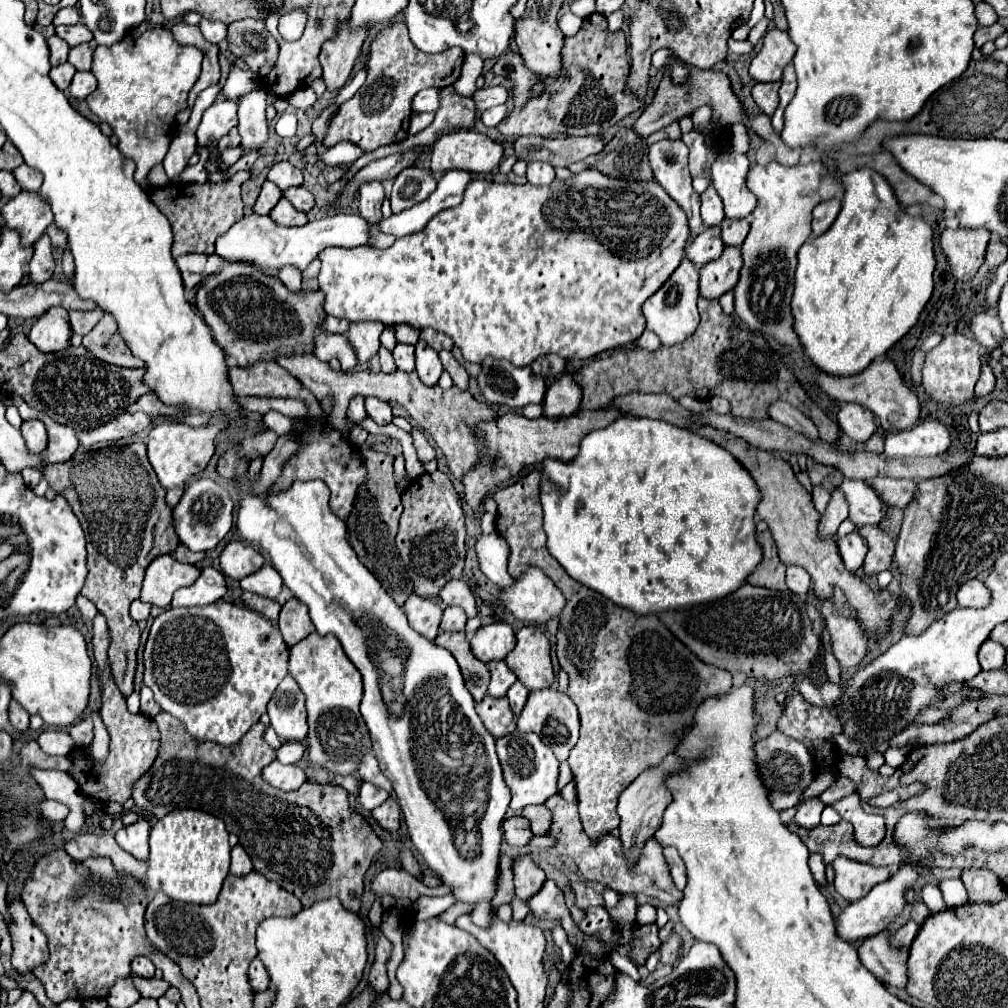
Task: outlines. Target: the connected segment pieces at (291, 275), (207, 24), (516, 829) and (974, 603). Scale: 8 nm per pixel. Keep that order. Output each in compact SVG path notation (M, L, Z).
M288 267L288 269L282 269L280 273L278 273L278 279L290 289L290 291L300 291L300 279L302 279L302 273L298 271L298 269L292 269L292 267Z
M204 17L204 19L200 19L198 27L210 43L220 43L226 37L226 25L222 21L212 21L212 19Z
M512 817L504 821L502 829L504 829L504 839L508 841L508 845L514 845L514 847L526 847L528 841L534 837L530 829L530 821L522 817Z
M970 579L958 589L958 607L984 607L988 603L986 585L980 579Z

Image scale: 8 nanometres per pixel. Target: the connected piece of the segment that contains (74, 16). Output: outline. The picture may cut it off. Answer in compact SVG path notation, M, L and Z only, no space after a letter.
M64 7L56 13L54 17L54 25L76 25L80 21L80 15L78 15L78 9L76 7Z

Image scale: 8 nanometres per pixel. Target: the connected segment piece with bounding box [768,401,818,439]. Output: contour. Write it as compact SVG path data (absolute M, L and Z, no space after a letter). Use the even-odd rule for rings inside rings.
M774 401L768 407L768 415L770 415L770 419L774 419L774 421L778 421L778 423L806 435L808 439L818 439L816 425L808 417L804 417L804 413L800 413L796 407L792 407L784 401Z

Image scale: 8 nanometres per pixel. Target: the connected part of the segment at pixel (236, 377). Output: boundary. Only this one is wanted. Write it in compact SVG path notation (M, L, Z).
M256 361L250 367L228 367L228 381L236 397L256 395L256 397L292 397L308 403L308 419L320 419L320 405L316 397L304 389L294 377L280 369L274 361Z

